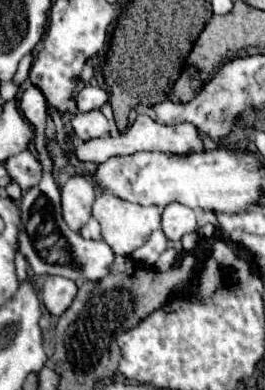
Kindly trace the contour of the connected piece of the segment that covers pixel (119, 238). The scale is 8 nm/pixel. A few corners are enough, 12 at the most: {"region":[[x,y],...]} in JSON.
{"region":[[109,192],[93,204],[103,240],[131,256],[161,228],[159,206]]}

